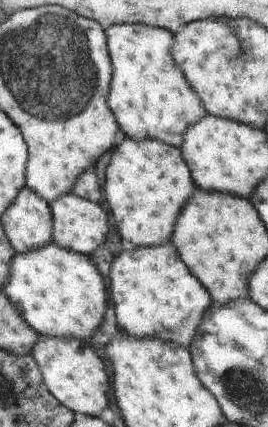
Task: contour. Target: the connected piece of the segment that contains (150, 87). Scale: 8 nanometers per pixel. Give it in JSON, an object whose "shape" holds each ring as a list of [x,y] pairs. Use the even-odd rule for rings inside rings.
{"shape":[[[145,23],[111,25],[104,31],[112,62],[107,104],[122,134],[134,141],[153,139],[180,149],[185,131],[205,118],[207,112],[173,60],[172,32]]]}

